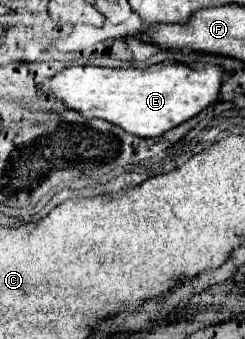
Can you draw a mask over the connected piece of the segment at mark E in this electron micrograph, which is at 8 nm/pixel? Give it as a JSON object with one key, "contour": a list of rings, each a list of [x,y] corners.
{"contour":[[[172,63],[172,65],[150,65],[150,67],[128,67],[128,69],[110,69],[110,67],[68,67],[46,81],[44,91],[54,95],[56,99],[64,101],[66,107],[80,111],[84,117],[98,117],[106,119],[114,125],[120,125],[124,131],[138,135],[138,137],[160,137],[166,131],[178,127],[180,123],[192,119],[202,109],[218,101],[220,87],[222,87],[224,67],[220,65],[204,65],[202,69],[194,69],[190,65]]]}

